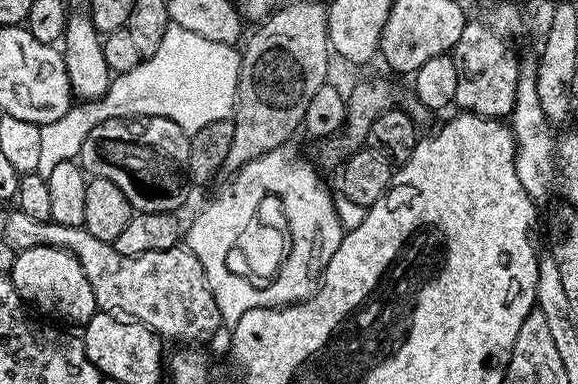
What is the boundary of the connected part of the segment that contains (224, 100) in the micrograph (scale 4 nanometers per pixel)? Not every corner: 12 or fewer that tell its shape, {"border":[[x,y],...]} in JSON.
{"border":[[170,23],[98,100],[41,125],[36,173],[114,118],[189,136],[236,111],[241,52]]}

